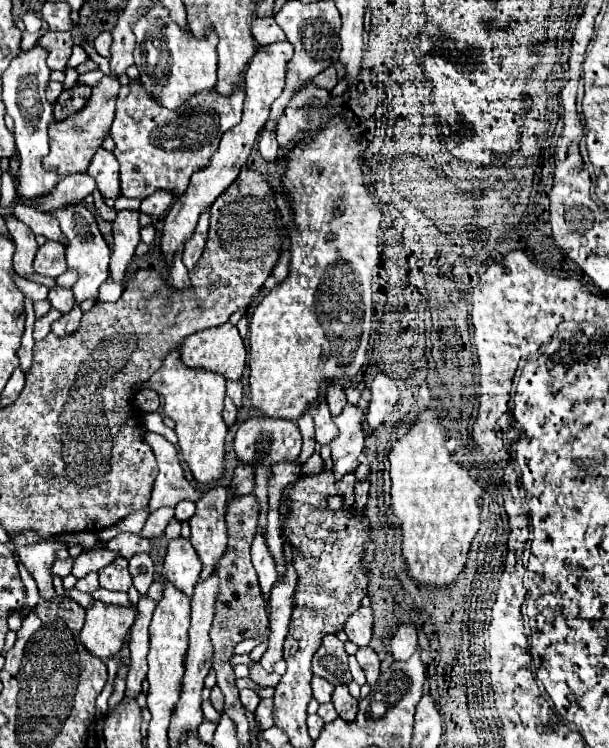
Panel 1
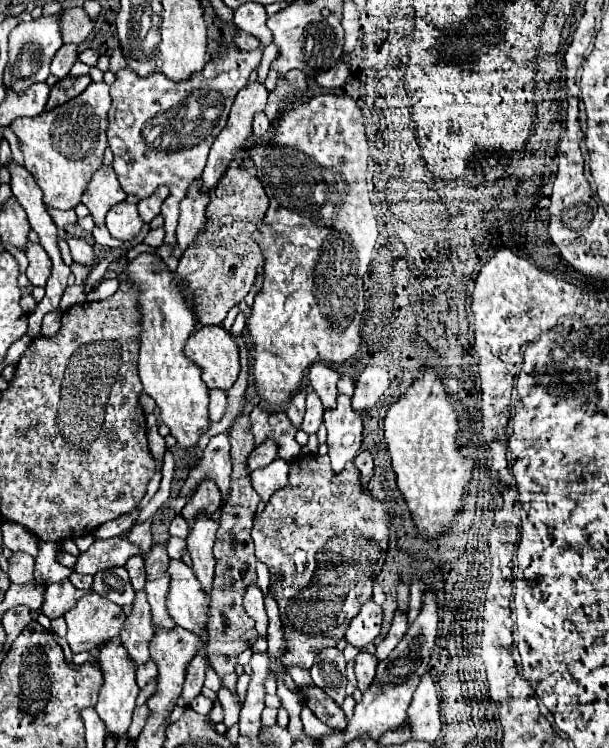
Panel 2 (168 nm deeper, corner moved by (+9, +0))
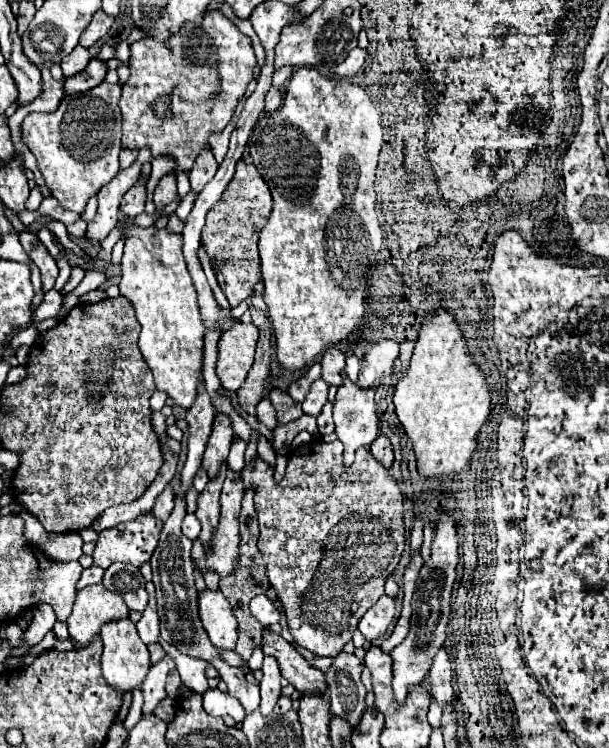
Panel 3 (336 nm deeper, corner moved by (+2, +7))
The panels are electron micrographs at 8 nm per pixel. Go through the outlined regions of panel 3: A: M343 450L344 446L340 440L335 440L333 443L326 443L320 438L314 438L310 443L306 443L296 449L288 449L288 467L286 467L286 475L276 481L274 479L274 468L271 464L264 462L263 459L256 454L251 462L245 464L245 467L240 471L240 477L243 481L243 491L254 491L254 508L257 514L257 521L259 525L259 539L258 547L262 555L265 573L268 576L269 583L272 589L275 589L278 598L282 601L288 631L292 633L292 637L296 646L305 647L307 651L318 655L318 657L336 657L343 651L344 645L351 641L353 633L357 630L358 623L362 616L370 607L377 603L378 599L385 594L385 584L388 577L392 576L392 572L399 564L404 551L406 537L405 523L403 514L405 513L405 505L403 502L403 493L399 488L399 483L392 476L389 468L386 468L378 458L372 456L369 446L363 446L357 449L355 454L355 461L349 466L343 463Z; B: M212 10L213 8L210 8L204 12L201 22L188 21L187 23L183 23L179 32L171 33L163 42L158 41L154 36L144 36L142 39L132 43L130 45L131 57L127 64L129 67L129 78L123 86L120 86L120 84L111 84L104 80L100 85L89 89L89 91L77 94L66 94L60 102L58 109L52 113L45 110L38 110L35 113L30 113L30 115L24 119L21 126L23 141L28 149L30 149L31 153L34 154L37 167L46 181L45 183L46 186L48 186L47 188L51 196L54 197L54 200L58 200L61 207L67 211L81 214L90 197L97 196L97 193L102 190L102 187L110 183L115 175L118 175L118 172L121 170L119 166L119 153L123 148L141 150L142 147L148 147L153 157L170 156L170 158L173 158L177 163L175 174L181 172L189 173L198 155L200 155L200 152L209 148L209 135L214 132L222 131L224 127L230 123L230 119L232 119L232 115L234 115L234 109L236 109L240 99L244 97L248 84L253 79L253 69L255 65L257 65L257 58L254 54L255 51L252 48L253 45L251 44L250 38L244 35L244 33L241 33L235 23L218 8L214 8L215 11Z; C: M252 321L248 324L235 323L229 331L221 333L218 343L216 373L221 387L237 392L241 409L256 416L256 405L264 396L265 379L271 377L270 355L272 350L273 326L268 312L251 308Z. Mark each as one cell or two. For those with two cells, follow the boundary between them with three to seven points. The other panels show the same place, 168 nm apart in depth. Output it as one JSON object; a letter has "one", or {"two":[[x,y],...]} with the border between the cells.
{"A":"one","B":{"two":[[122,86],[118,103],[121,114],[120,143],[122,148]]},"C":{"two":[[251,321],[258,330],[254,359],[238,391]]}}

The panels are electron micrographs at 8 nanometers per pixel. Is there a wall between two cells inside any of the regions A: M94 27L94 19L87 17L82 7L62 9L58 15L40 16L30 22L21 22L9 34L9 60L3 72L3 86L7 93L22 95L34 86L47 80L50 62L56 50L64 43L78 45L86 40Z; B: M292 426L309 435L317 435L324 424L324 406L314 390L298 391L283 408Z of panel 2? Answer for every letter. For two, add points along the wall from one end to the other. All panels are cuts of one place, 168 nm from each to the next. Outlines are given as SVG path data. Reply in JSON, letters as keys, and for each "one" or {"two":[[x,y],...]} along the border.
{"A":{"two":[[58,15],[58,28],[61,39],[64,42]]},"B":{"two":[[306,393],[304,414],[300,428]]}}

